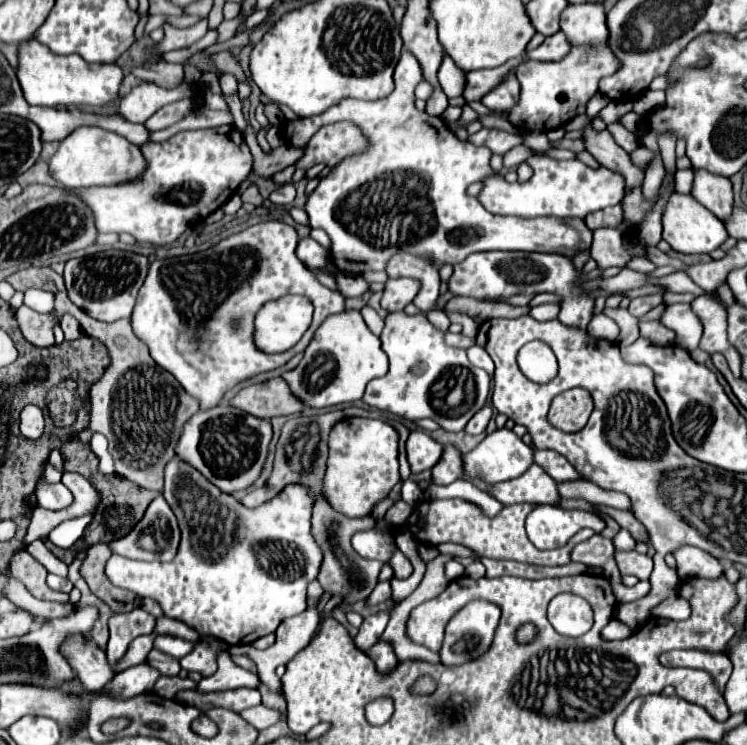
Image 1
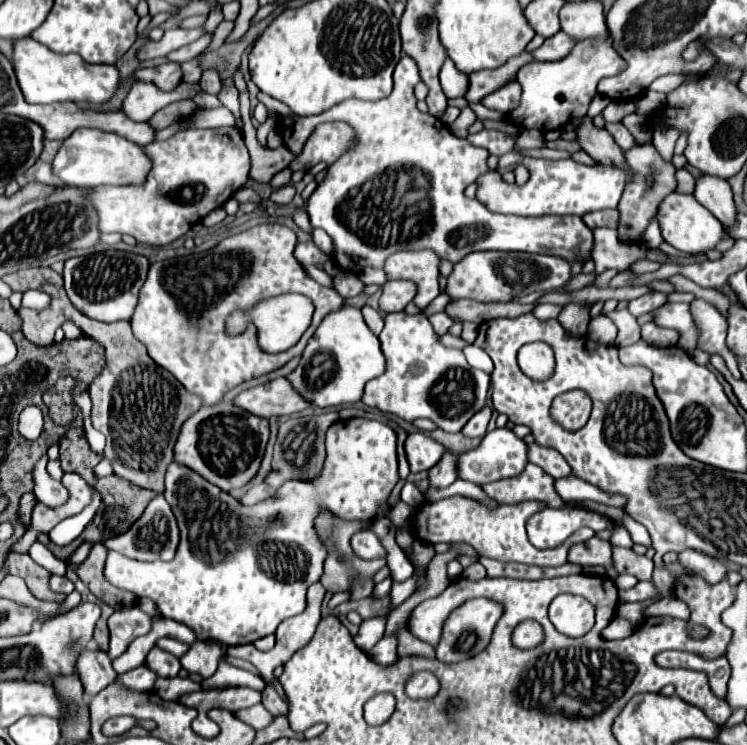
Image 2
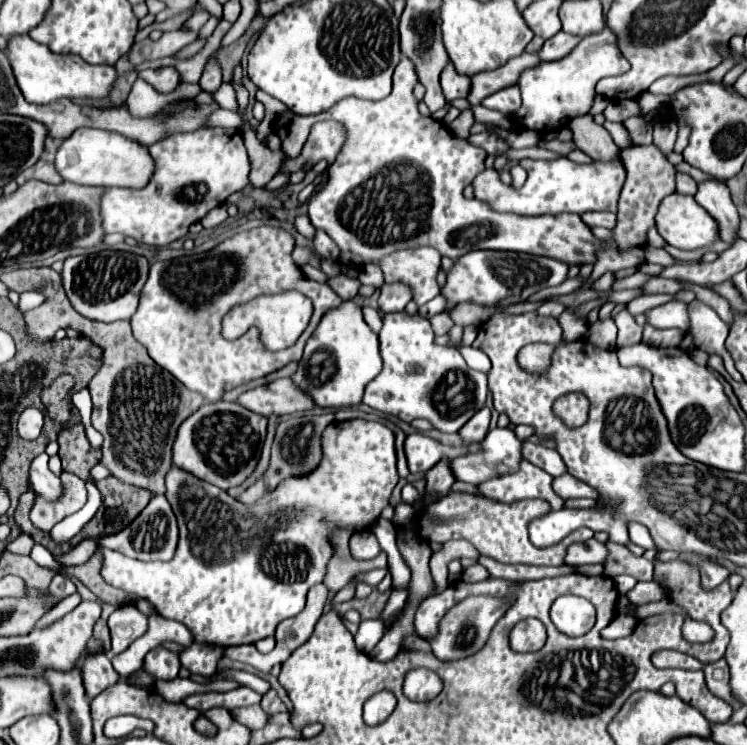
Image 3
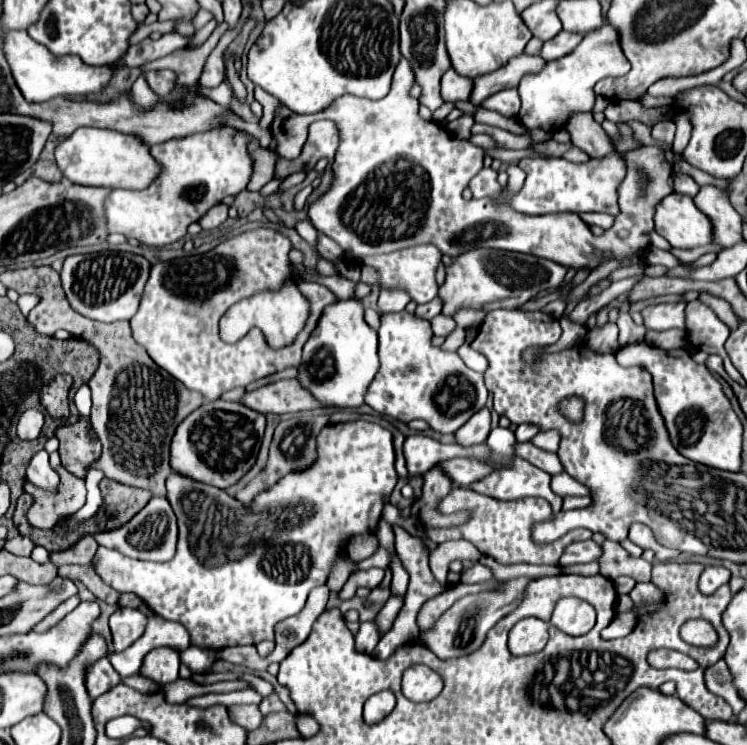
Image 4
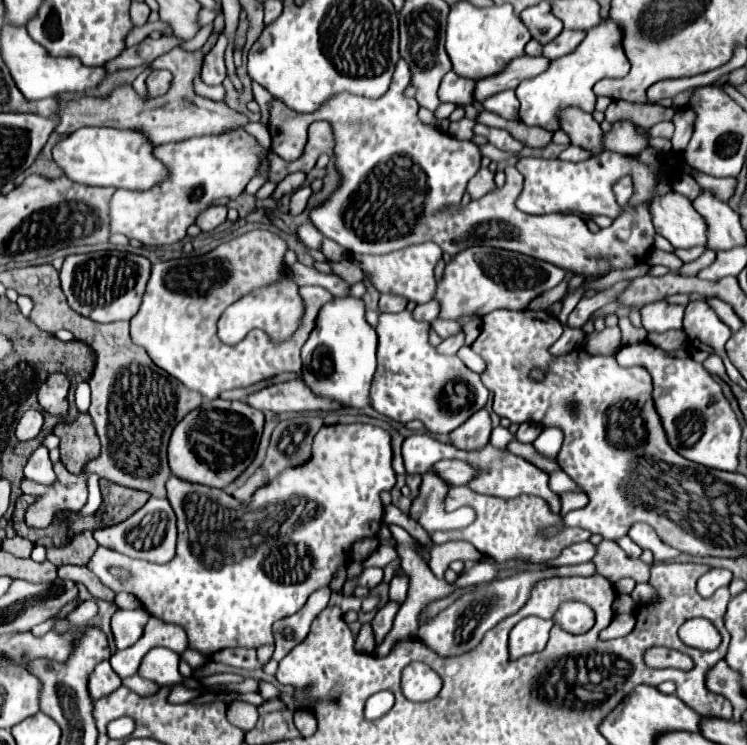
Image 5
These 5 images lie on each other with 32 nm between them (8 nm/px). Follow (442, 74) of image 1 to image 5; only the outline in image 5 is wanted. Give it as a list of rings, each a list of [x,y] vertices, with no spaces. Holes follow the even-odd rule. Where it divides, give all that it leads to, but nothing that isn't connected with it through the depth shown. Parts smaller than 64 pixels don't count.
[[[448,72],[442,78],[438,96],[442,102],[452,102],[452,104],[470,104],[472,102],[472,92],[474,92],[474,82],[468,78],[460,78],[456,72]]]

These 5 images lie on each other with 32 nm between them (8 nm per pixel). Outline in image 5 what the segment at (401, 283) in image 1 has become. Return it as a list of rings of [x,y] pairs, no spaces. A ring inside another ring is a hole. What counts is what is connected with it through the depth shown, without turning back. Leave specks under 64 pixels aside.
[[[380,294],[380,312],[400,312],[408,304],[406,296],[400,294]]]

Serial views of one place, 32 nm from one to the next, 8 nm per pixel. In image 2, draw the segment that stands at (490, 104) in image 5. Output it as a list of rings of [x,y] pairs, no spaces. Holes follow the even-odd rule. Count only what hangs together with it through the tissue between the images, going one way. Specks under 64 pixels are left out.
[[[510,80],[508,84],[500,86],[496,92],[488,94],[482,104],[490,110],[498,110],[498,112],[504,112],[508,114],[510,110],[514,110],[520,102],[520,84],[516,80]]]

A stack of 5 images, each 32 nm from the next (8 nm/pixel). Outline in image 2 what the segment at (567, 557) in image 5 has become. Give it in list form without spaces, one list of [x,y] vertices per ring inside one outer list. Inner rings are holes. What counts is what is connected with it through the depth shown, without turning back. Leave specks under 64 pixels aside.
[[[598,536],[574,544],[568,552],[568,562],[582,566],[604,566],[608,578],[612,578],[614,582],[618,578],[618,572],[614,570],[614,562],[612,562],[612,544],[610,540],[600,540]]]

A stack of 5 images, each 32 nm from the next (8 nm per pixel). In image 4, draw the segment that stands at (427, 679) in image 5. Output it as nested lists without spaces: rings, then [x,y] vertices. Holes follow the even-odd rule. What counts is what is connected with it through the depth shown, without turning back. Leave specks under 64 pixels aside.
[[[414,666],[404,672],[402,692],[412,702],[432,700],[442,690],[442,678],[428,666]]]

